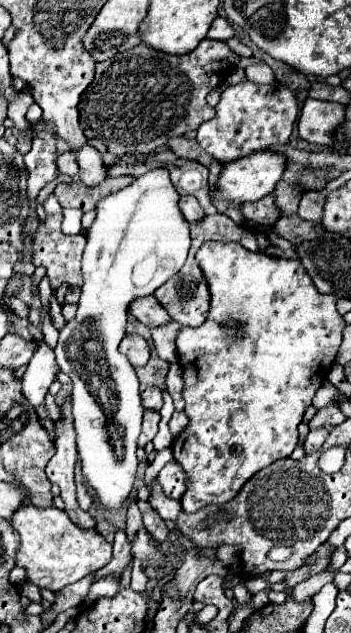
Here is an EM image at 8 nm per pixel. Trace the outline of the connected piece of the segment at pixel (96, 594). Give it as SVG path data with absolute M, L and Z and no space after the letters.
M108 575L104 579L98 579L92 587L90 587L90 593L86 597L86 605L92 605L94 601L102 599L102 597L112 597L118 593L118 585L114 581L114 575Z

